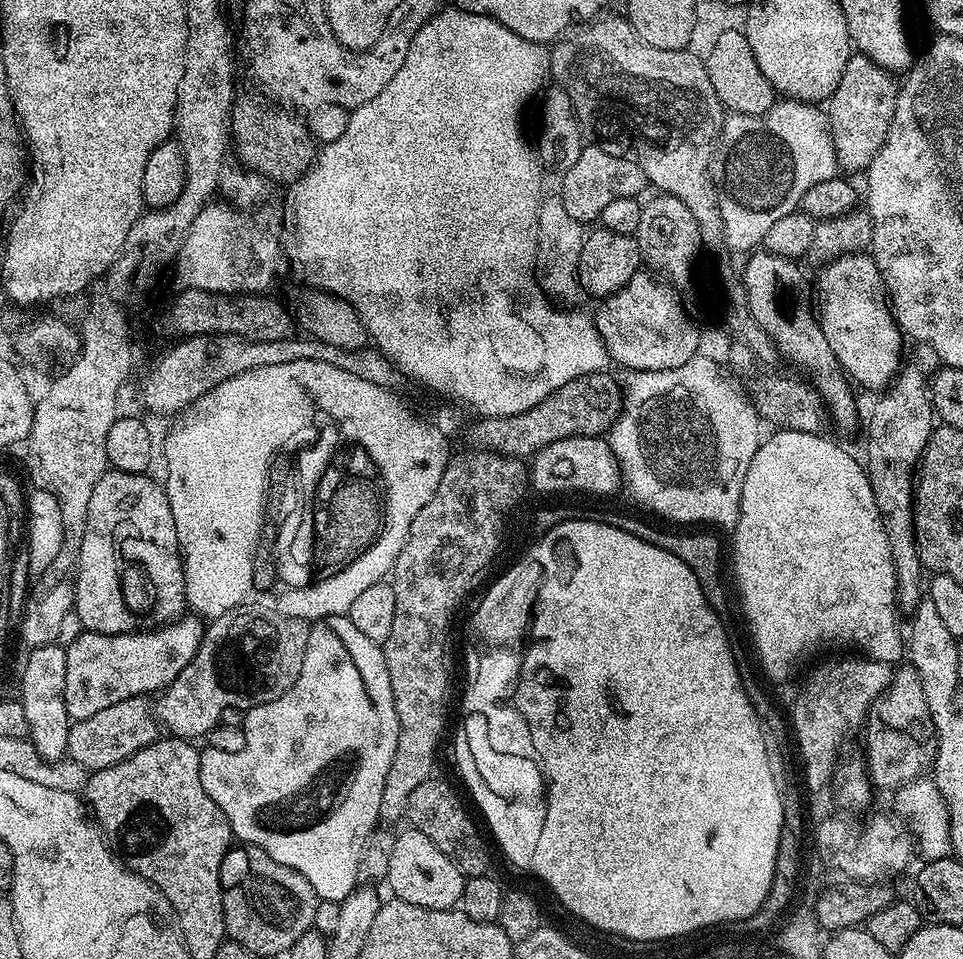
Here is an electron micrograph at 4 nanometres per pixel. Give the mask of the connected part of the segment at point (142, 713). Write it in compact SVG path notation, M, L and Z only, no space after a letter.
M148 696L126 698L122 702L114 702L114 706L106 710L98 710L98 714L90 714L90 718L71 721L66 738L67 759L97 772L130 758L138 750L161 739L162 725L153 705L151 708L148 702Z

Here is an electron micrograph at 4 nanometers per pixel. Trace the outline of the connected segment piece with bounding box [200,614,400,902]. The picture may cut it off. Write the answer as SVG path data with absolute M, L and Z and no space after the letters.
M347 614L328 616L325 620L315 621L308 629L306 658L302 658L302 674L298 674L294 686L290 686L290 690L282 694L282 698L274 698L274 702L266 702L247 709L243 727L246 734L246 746L238 750L238 754L201 755L202 790L206 790L206 794L210 794L210 798L222 810L222 814L228 819L228 825L232 827L233 837L237 841L253 844L255 848L266 850L266 854L270 854L274 862L282 862L282 866L290 866L298 870L298 874L302 874L302 878L310 882L310 886L321 901L339 902L345 900L358 886L364 847L368 844L372 833L376 831L380 820L382 790L386 786L386 774L390 774L390 762L394 762L399 729L398 714L394 706L394 694L390 690L390 674L386 670L383 647L377 641L366 638L366 634L362 634L362 630L358 630L358 626L350 622Z

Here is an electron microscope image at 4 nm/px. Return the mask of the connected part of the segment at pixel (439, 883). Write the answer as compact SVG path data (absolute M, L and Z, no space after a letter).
M411 826L405 827L404 833L396 836L394 846L390 850L390 866L386 884L392 887L391 895L402 902L410 902L414 906L422 906L430 910L446 910L459 905L460 895L464 889L466 877L422 834Z

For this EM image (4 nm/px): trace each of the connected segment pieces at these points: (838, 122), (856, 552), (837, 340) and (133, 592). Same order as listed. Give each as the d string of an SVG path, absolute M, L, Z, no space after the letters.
M854 54L846 62L842 82L826 101L828 128L836 151L836 163L848 172L863 173L872 165L872 159L882 150L890 122L894 122L898 80L891 72L875 64L868 56Z
M789 428L783 430L773 431L773 436L761 439L758 450L754 454L753 460L750 462L750 470L746 470L746 478L742 482L742 498L740 499L740 513L738 514L738 522L736 527L731 529L730 536L732 536L732 568L736 571L736 584L740 587L740 600L744 603L744 616L748 619L748 628L752 631L752 644L756 647L756 652L760 655L760 664L764 667L764 672L772 680L784 680L792 671L795 670L799 664L804 664L811 658L815 652L820 652L823 648L840 648L843 644L853 644L856 648L868 648L866 652L867 659L877 660L883 664L890 664L893 666L899 665L906 656L906 640L902 635L900 637L900 624L896 621L896 612L898 613L898 593L896 591L896 571L894 570L894 562L890 554L890 542L888 535L884 530L884 522L881 520L876 503L874 502L874 490L868 481L868 473L865 465L860 464L843 448L840 444L835 444L832 440L827 440L824 434L820 432L799 432L798 430L790 430Z
M867 251L851 252L845 256L836 256L821 268L824 269L821 270L816 284L814 280L814 304L818 309L822 334L826 334L830 350L834 350L834 358L857 385L860 383L864 388L877 388L877 390L887 388L892 382L892 377L902 367L902 359L900 360L902 333L895 316L890 311L884 279L880 276L876 261Z
M107 470L94 486L94 492L90 497L89 514L86 519L85 538L82 539L81 552L78 567L74 572L74 616L80 619L80 628L89 632L101 632L102 634L126 634L127 632L142 632L151 630L157 626L171 624L180 619L186 612L184 599L184 557L180 555L180 543L178 542L178 530L174 526L174 514L170 510L168 493L164 491L163 483L151 480L148 474L130 474L129 472L117 472Z

